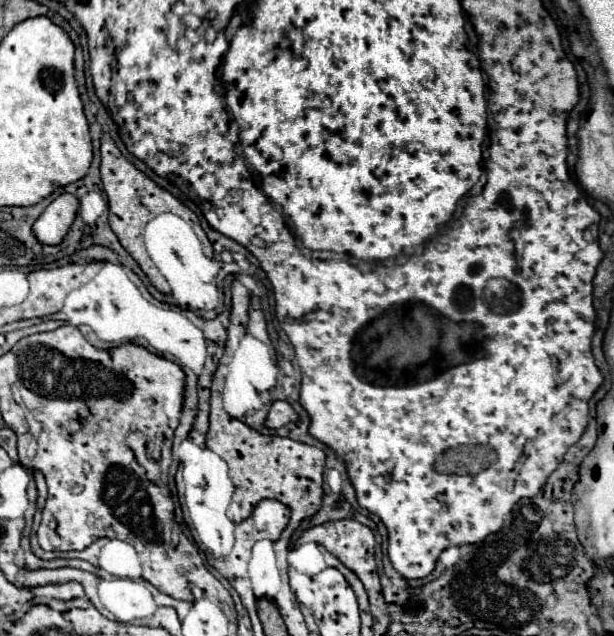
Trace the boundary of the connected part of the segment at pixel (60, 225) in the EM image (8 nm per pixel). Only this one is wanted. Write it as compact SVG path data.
M66 192L60 194L56 200L52 200L40 214L40 218L32 224L32 232L38 238L38 242L46 246L60 244L76 218L78 206L80 204L76 196Z

